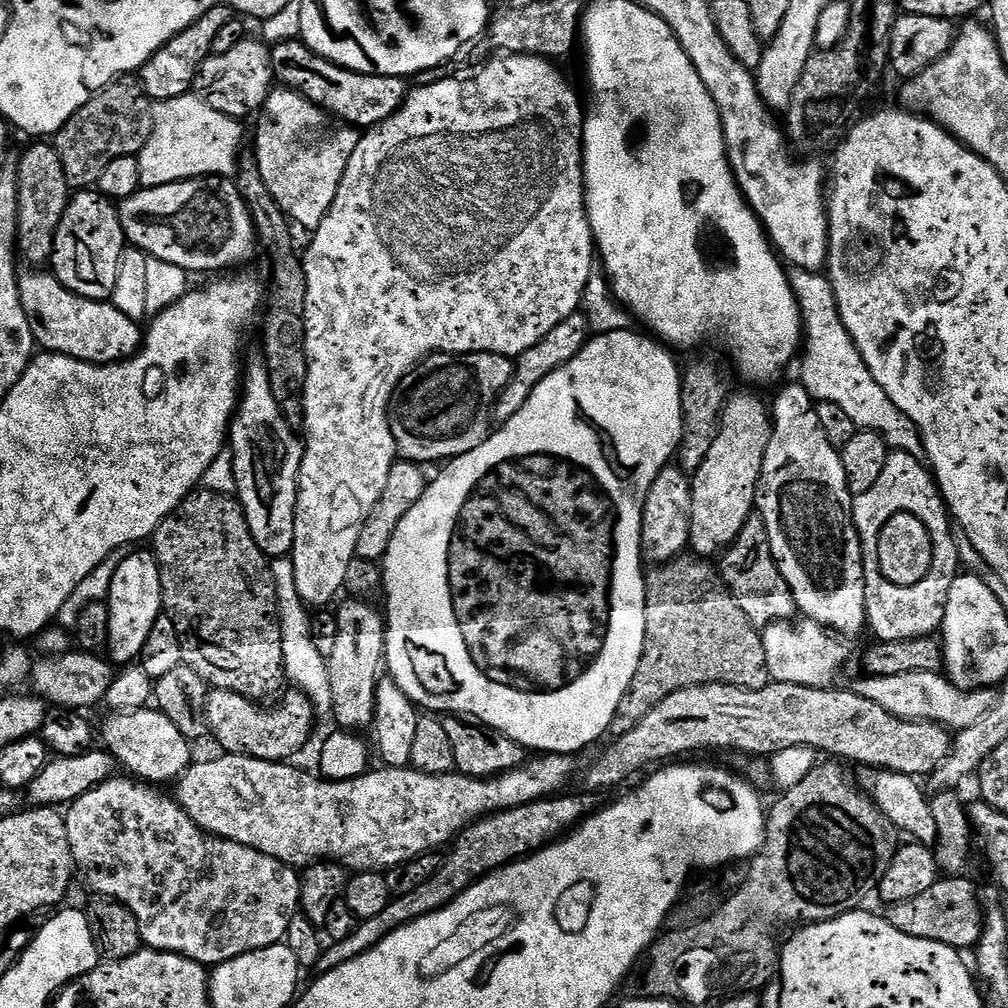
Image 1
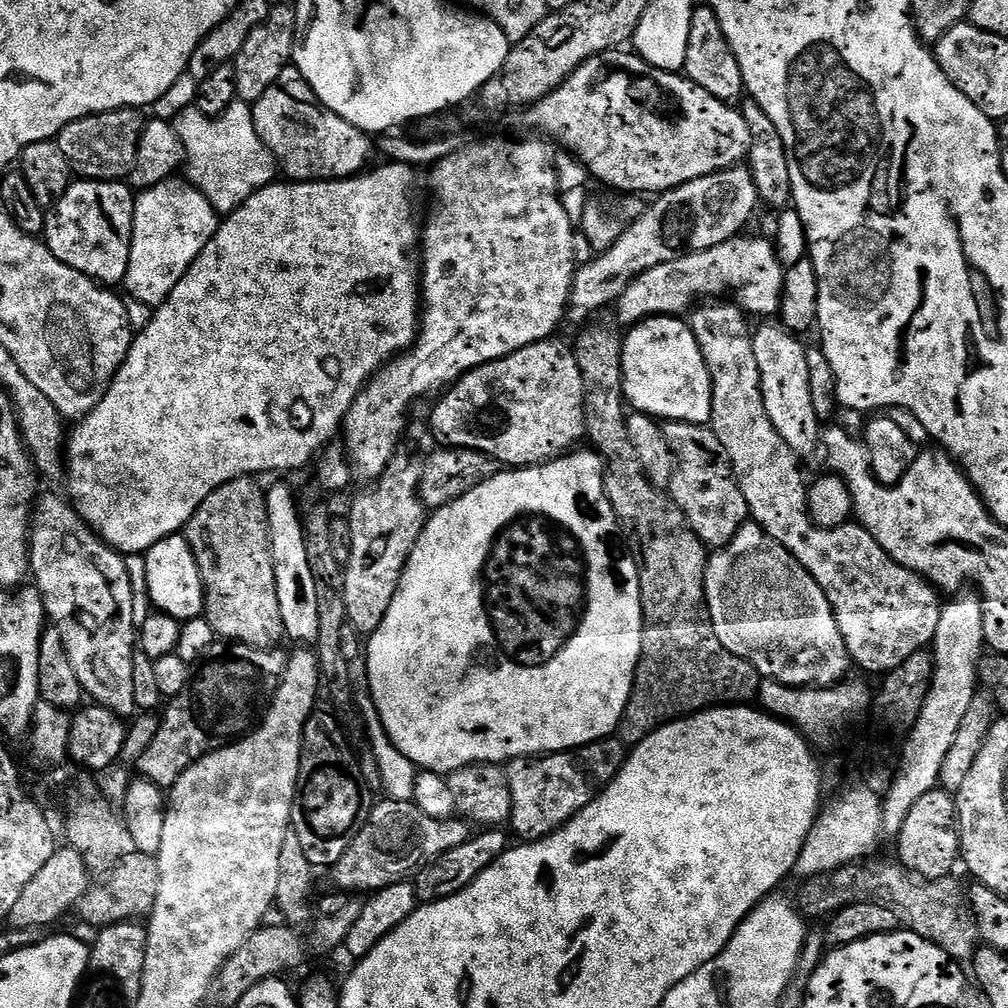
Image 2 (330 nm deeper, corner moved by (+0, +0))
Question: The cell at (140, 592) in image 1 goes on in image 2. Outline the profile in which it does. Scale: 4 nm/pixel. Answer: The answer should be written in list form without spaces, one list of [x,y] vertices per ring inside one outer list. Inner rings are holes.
[[[177,534],[162,538],[153,548],[143,553],[144,584],[152,599],[152,608],[179,620],[198,620],[204,615],[204,583],[198,562],[188,545],[187,535]]]

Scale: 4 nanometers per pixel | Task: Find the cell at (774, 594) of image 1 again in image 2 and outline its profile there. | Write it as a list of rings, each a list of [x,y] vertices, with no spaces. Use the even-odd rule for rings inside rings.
[[[668,422],[663,430],[674,445],[676,465],[667,487],[672,501],[682,510],[686,522],[704,545],[712,550],[727,548],[740,527],[749,523],[750,517],[746,498],[742,498],[742,490],[730,471],[722,442],[718,442],[711,427],[702,424]]]

